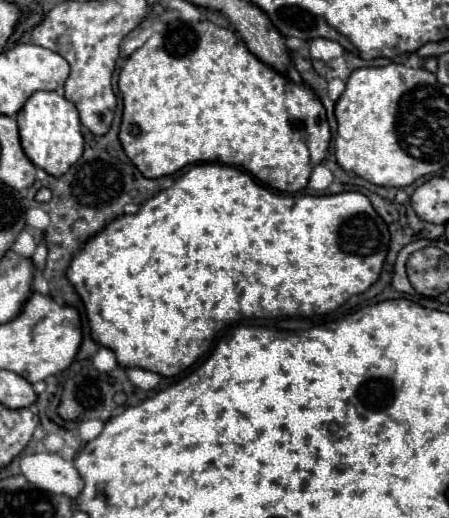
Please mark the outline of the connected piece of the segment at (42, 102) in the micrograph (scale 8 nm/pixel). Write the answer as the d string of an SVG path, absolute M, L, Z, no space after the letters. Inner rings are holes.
M55 91L33 93L23 109L17 113L19 137L25 155L35 167L41 167L53 177L61 177L79 157L83 155L83 135L79 123L79 111L71 101L57 95Z

